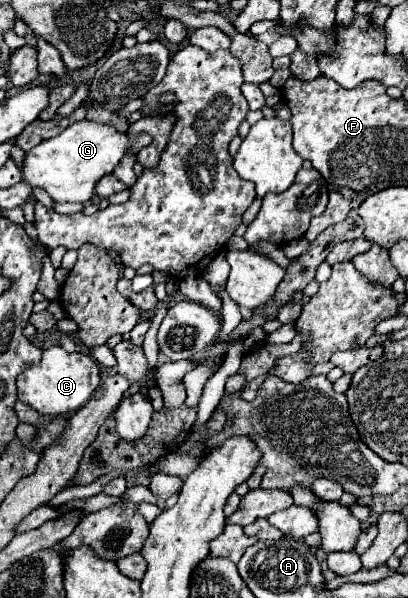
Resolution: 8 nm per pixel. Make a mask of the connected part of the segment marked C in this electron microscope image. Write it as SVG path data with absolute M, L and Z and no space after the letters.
M51 346L43 350L39 366L27 364L25 370L17 376L17 392L19 400L35 408L39 414L65 416L81 408L95 388L99 386L99 366L97 362L83 352L65 352L61 346Z

